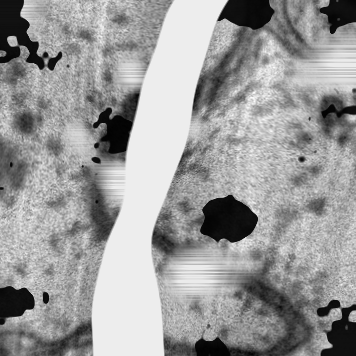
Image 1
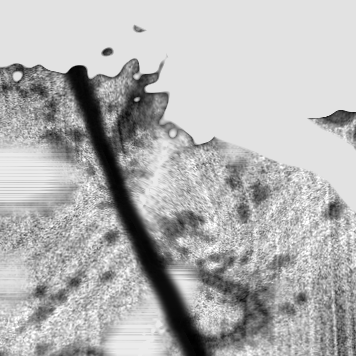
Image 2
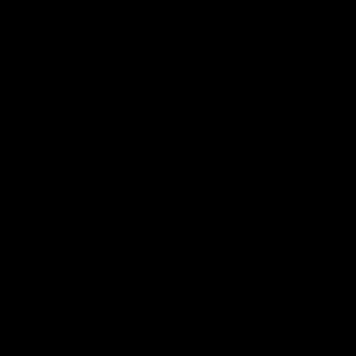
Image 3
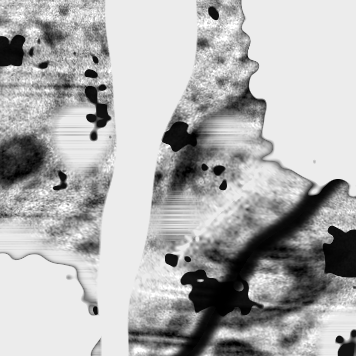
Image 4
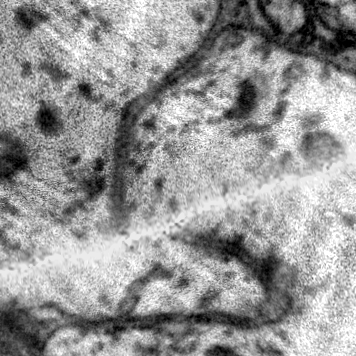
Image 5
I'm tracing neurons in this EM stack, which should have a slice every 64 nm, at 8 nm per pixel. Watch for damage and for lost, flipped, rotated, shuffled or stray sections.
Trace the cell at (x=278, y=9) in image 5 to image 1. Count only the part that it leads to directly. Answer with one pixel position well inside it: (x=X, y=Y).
(x=299, y=7)

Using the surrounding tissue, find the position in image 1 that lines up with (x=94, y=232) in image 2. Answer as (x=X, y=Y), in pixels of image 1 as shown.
(x=38, y=233)

